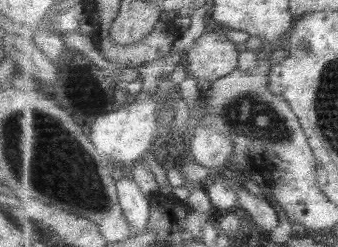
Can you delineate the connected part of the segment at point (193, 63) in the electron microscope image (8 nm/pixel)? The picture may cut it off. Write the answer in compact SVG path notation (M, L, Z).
M209 27L188 49L188 70L198 81L217 82L239 67L241 51L225 34L225 27Z

